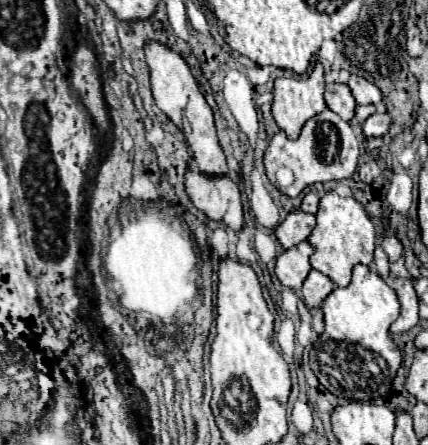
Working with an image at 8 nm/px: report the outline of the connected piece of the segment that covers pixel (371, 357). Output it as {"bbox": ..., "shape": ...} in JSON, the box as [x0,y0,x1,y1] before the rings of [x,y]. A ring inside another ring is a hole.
{"bbox":[310,265,402,401],"shape":[[[356,265],[348,287],[336,287],[322,303],[326,331],[312,345],[310,367],[318,381],[336,397],[348,401],[376,401],[392,393],[392,381],[402,353],[390,337],[390,325],[400,315],[396,293],[374,269]]]}

